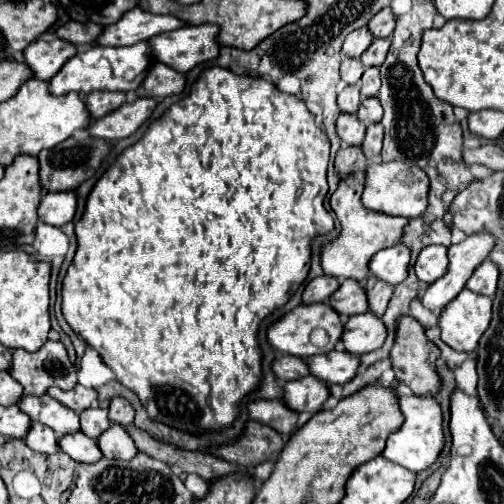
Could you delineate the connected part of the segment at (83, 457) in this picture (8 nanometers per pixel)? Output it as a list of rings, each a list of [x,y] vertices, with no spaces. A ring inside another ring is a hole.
[[[82,431],[64,435],[60,439],[60,449],[78,463],[96,463],[102,459],[102,451],[100,451],[98,443],[90,437],[86,437]]]

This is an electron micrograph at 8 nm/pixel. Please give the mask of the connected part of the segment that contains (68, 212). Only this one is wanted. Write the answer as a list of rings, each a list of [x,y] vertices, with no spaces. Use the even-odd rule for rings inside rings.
[[[56,191],[42,195],[38,207],[40,221],[60,227],[70,223],[74,213],[76,213],[76,191]]]

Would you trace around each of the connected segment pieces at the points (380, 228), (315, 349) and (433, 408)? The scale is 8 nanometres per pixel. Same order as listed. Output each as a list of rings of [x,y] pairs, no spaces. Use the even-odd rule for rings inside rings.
[[[350,173],[344,179],[340,179],[338,189],[332,193],[330,197],[330,207],[336,213],[340,225],[342,225],[342,233],[338,235],[338,239],[334,239],[332,243],[328,243],[322,251],[322,269],[326,275],[338,277],[338,279],[356,279],[362,281],[368,277],[368,263],[370,259],[386,247],[396,245],[402,239],[404,227],[408,223],[406,217],[392,217],[386,213],[378,213],[378,211],[370,211],[362,205],[360,197],[364,191],[364,185],[358,179],[360,173]]]
[[[302,303],[290,313],[286,313],[282,319],[278,319],[274,325],[270,325],[268,341],[280,353],[306,359],[312,355],[332,351],[342,337],[342,329],[344,329],[344,317],[340,319],[340,313],[336,313],[328,303],[310,303],[310,305]]]
[[[398,395],[400,397],[400,411],[406,417],[404,425],[400,431],[392,433],[386,441],[386,449],[384,449],[384,457],[406,467],[412,469],[414,473],[420,473],[428,467],[432,467],[432,463],[438,459],[438,455],[442,453],[444,445],[446,445],[446,437],[444,437],[444,427],[442,427],[442,409],[438,405],[438,401],[432,395]]]

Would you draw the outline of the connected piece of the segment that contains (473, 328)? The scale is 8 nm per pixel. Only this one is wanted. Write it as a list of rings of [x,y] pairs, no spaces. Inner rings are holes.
[[[462,289],[440,315],[440,337],[456,351],[474,351],[492,317],[492,299]]]

